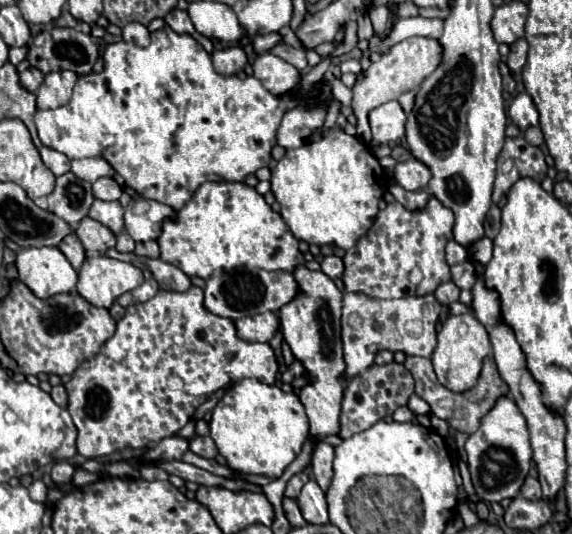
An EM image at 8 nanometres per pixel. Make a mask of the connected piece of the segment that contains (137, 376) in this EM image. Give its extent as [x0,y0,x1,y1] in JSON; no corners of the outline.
[65,287,279,459]

